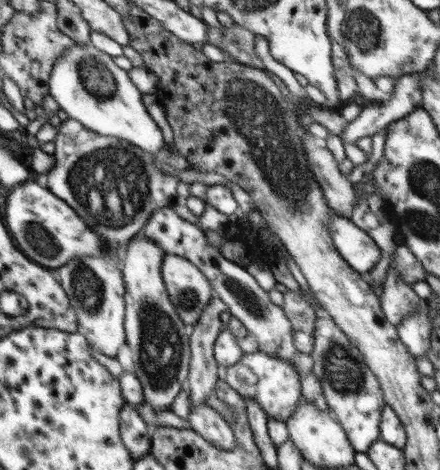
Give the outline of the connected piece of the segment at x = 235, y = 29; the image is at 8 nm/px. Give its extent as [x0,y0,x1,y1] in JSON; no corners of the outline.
[207,23,270,73]

